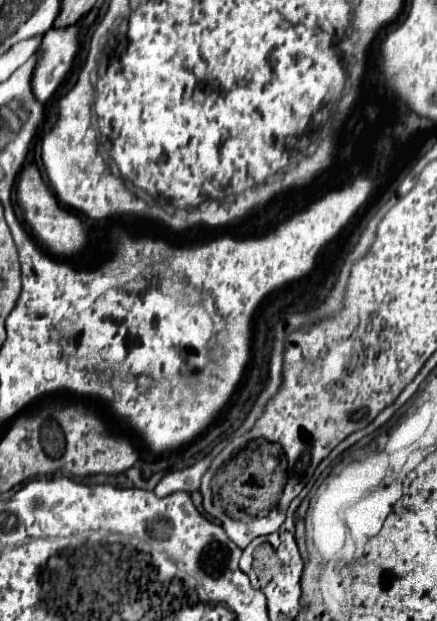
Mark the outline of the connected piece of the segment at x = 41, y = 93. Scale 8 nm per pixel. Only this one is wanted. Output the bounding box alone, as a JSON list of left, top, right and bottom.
[32,25,78,103]

